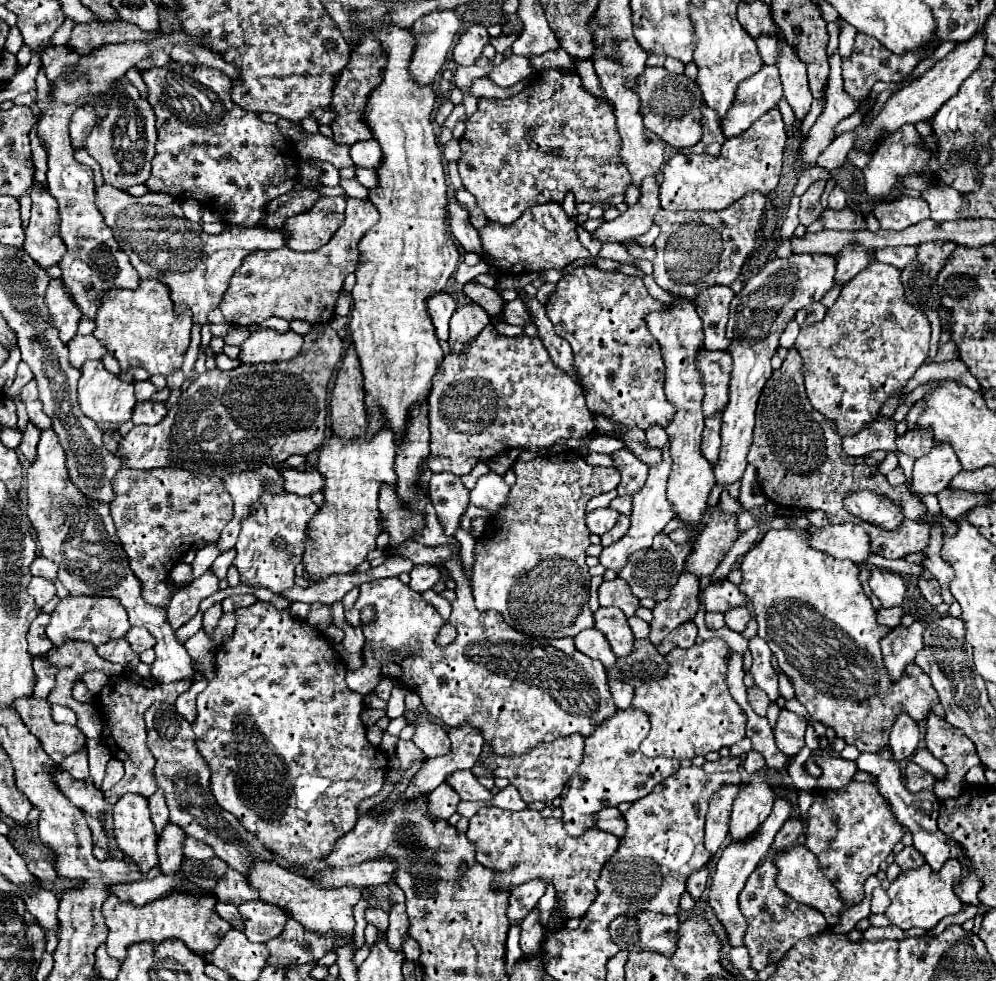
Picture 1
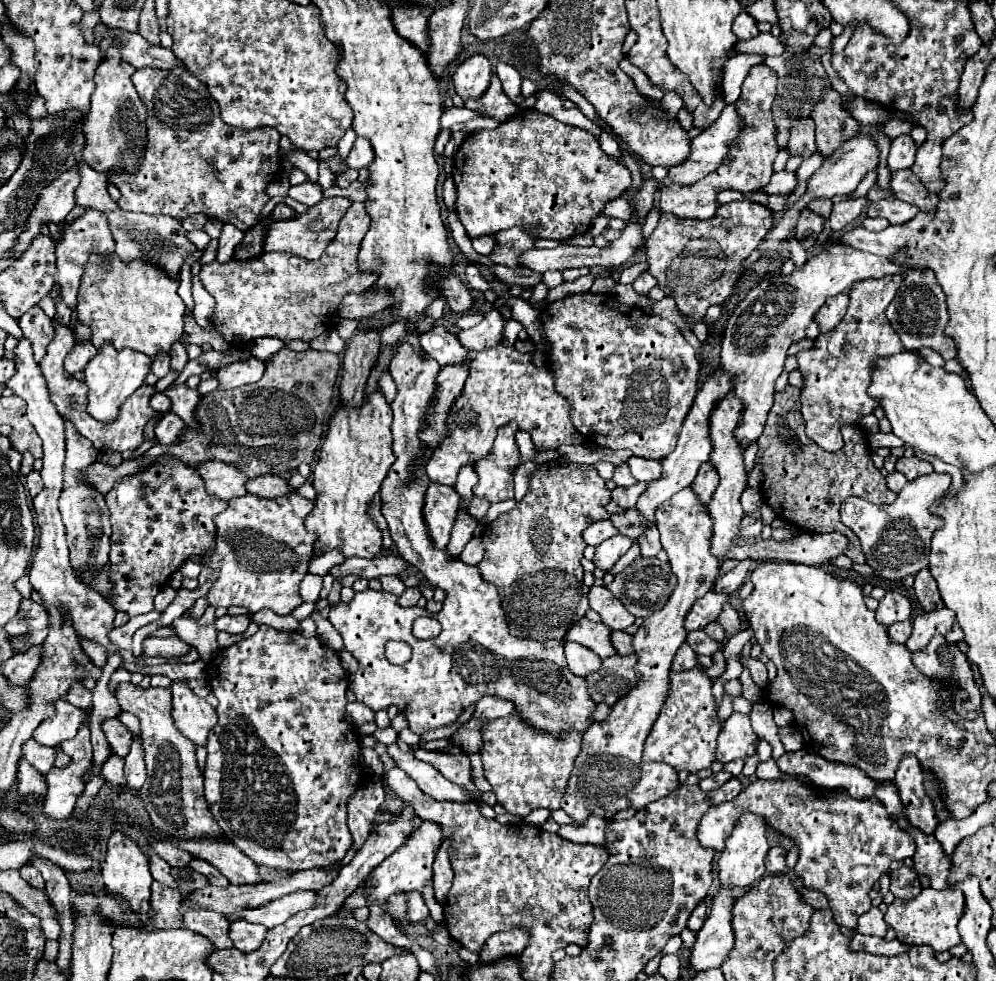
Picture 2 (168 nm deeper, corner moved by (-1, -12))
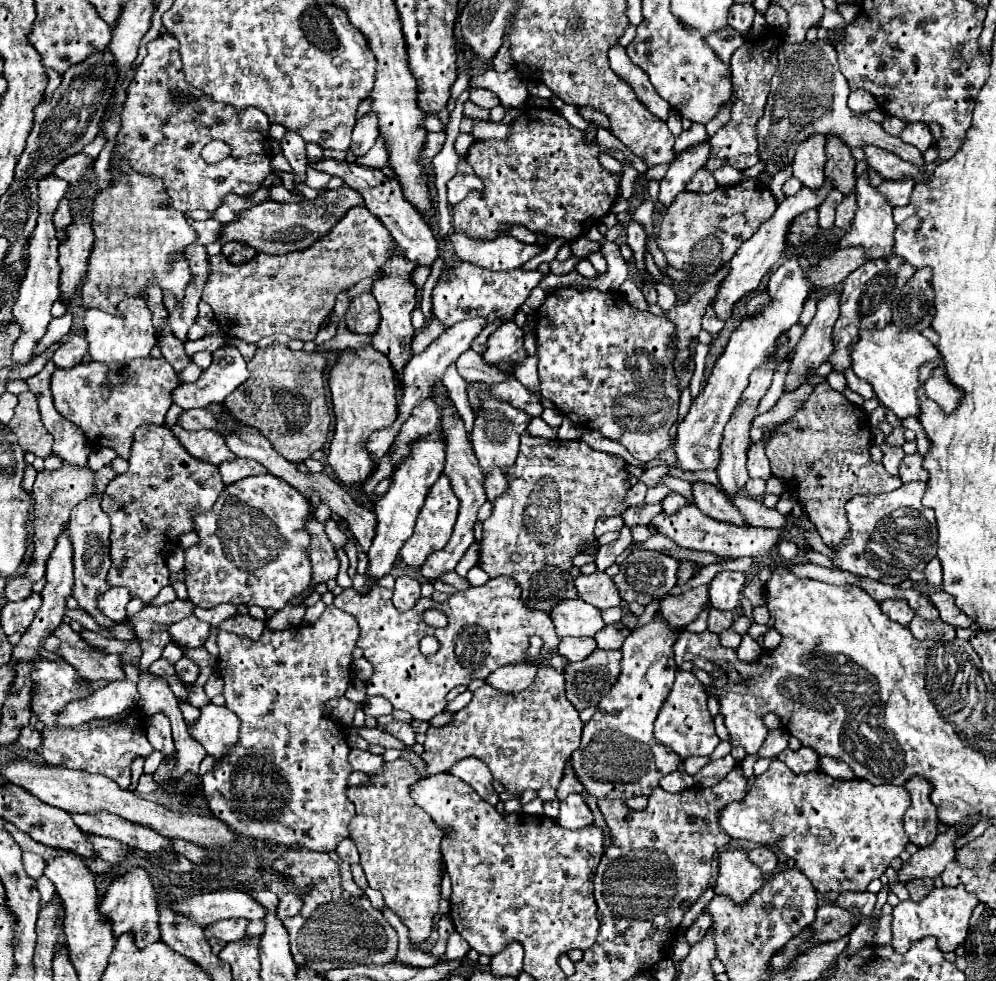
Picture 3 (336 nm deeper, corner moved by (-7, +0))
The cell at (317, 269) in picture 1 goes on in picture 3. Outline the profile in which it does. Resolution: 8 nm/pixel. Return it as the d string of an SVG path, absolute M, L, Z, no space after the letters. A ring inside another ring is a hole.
M354 206L324 238L320 238L316 244L312 244L302 252L292 252L286 256L258 254L256 258L244 264L232 264L222 254L210 258L208 260L210 274L202 290L202 300L212 306L222 332L226 332L230 338L258 342L260 338L270 334L288 334L290 338L308 342L316 338L322 322L334 310L336 296L342 290L346 290L350 284L356 284L362 278L368 278L376 270L380 270L388 262L388 258L392 258L394 250L396 250L396 242L390 236L388 228L380 222L380 218L372 214L366 206Z

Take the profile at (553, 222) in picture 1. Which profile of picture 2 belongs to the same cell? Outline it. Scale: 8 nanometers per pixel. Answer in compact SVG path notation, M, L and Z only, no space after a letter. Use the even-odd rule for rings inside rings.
M510 228L496 234L496 248L490 254L490 260L504 264L508 268L518 268L518 258L524 250L534 248L534 236L526 228Z

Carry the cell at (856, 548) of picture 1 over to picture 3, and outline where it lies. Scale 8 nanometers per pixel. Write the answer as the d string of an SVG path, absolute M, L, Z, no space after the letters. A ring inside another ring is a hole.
M696 506L682 508L676 516L660 514L660 516L656 516L656 520L652 520L652 524L658 528L660 534L666 534L678 546L684 546L684 548L690 548L690 550L704 550L704 552L712 552L716 556L730 556L730 558L738 558L738 556L762 558L762 556L768 556L770 550L778 546L778 542L782 540L782 534L786 532L786 528L770 530L770 528L756 528L756 526L750 526L750 524L738 526L738 524L732 524L732 522L712 520L712 518L704 516L704 512L700 512L700 508L696 508Z

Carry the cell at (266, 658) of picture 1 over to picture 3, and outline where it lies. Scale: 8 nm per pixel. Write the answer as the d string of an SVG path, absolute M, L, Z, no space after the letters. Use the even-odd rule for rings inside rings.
M326 606L326 610L322 612L322 616L314 622L314 624L300 624L294 626L292 630L270 630L264 628L260 640L250 640L250 638L242 638L230 632L220 630L218 632L218 674L224 680L224 698L226 698L226 706L240 718L240 734L238 734L238 742L230 748L230 752L222 758L216 760L214 768L202 776L202 792L208 800L210 812L226 822L236 834L252 838L252 840L260 840L266 844L274 844L274 846L284 846L288 850L316 850L316 852L334 852L338 848L338 844L350 836L350 822L356 816L354 806L350 802L350 798L346 796L346 780L352 772L352 766L348 762L348 754L350 754L350 746L346 742L346 730L344 726L340 726L336 720L328 718L324 712L324 706L328 700L344 696L348 682L350 682L350 666L352 666L352 650L356 646L356 636L358 636L358 624L352 616L348 616L346 612L342 612L336 606Z

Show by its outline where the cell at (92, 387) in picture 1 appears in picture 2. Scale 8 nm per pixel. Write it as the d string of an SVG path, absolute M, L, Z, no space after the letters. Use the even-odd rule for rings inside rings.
M102 344L98 354L86 364L84 374L86 374L86 384L90 388L88 392L88 412L96 420L110 422L118 416L122 402L138 390L138 386L144 384L146 374L150 372L150 358L138 350L122 348L116 350L112 344Z

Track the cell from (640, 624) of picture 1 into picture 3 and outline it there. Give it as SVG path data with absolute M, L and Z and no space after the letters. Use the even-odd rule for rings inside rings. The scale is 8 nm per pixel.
M614 622L608 624L606 628L602 628L594 640L598 642L598 648L622 648L622 642L626 640L630 628L626 628L622 622Z

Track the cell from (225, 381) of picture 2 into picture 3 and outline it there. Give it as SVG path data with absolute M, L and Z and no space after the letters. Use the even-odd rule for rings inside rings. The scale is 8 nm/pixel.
M220 348L212 354L212 364L202 372L200 380L194 384L180 384L172 390L172 402L184 410L204 408L212 402L222 402L230 392L234 392L250 372L242 354L236 348Z

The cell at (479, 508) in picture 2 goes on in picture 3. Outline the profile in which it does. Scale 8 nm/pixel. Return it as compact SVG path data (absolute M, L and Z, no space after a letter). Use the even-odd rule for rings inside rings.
M490 468L486 474L486 494L492 496L492 500L500 494L504 494L508 490L508 478L504 476L504 472L500 468Z

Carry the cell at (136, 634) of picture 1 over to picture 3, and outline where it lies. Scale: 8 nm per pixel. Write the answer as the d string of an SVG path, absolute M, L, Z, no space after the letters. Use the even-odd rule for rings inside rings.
M190 616L190 618L170 624L168 634L172 636L172 642L178 646L198 648L198 646L204 646L204 642L210 634L210 624L200 622L196 616Z

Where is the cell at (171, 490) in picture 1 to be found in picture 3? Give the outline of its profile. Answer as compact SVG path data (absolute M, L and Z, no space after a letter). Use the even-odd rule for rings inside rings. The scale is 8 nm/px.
M140 426L134 432L134 444L130 454L130 468L124 474L118 474L108 486L102 496L102 508L108 512L112 522L110 534L110 558L112 568L108 572L110 586L126 586L132 598L140 598L144 604L150 604L158 592L168 586L170 570L166 566L166 558L170 552L180 544L180 536L194 530L194 512L208 512L216 504L220 492L224 490L222 476L218 466L200 464L200 460L188 456L186 448L174 436L168 426Z

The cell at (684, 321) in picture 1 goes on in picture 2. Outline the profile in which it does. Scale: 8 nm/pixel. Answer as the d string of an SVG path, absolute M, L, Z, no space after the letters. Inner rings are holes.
M684 488L660 504L656 512L656 528L660 532L662 548L668 552L678 584L666 606L660 612L654 612L654 616L648 616L632 638L634 654L638 658L634 668L640 672L640 682L634 686L634 690L630 690L628 696L622 696L622 700L612 706L604 722L596 722L584 732L582 750L574 762L574 770L566 786L566 796L562 798L562 810L578 824L582 824L590 814L610 820L616 812L630 808L632 800L634 808L642 810L650 802L670 794L680 786L674 768L658 762L646 764L642 760L642 746L670 692L670 664L688 634L684 630L686 612L694 600L712 588L720 570L720 562L710 554L712 518L708 510L702 508L692 488Z

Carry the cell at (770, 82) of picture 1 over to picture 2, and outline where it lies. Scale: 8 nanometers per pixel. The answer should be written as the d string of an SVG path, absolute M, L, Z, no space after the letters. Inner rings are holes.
M734 104L726 106L722 110L722 114L720 114L720 118L714 124L710 124L700 136L696 136L696 138L690 140L690 156L688 156L688 160L684 160L678 166L668 168L668 176L662 180L662 186L670 186L670 176L672 176L672 184L688 186L688 184L694 184L694 182L702 180L704 176L716 170L722 164L722 158L726 156L732 140L740 134L740 124L742 124L742 120L736 114L736 106Z

